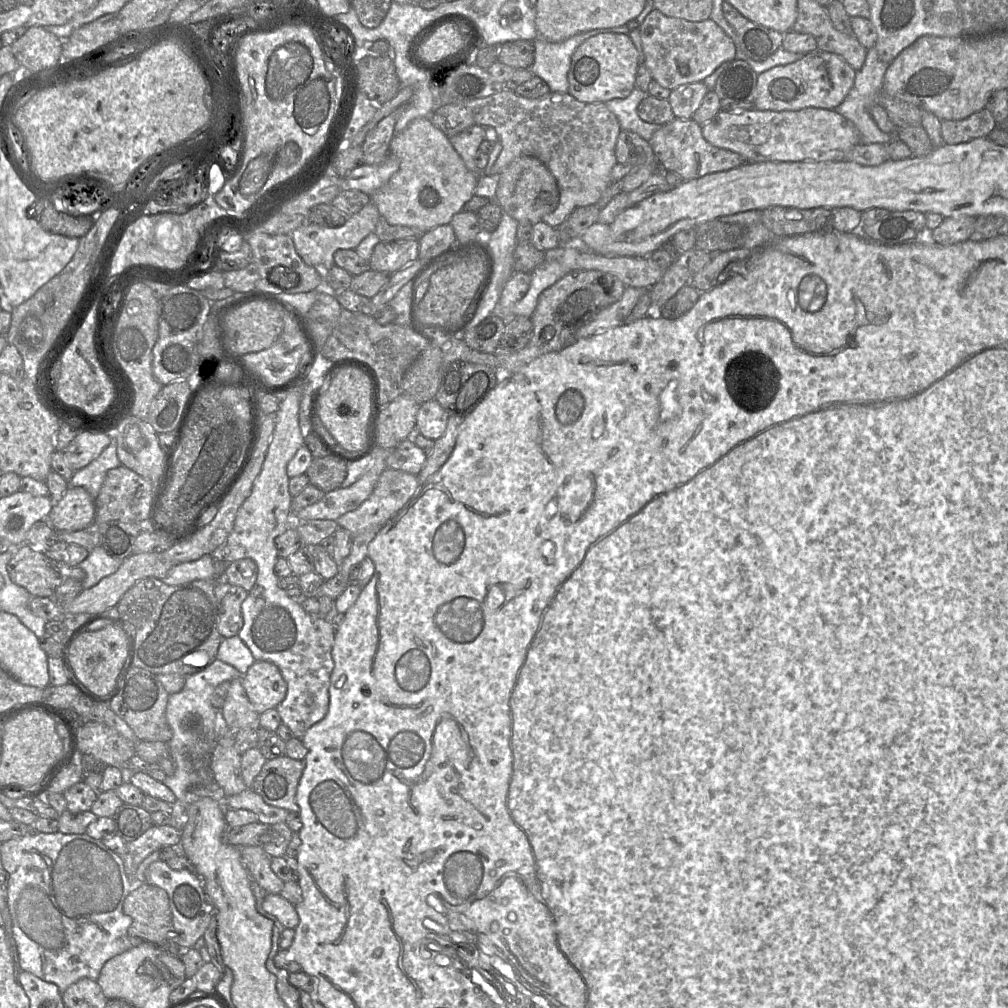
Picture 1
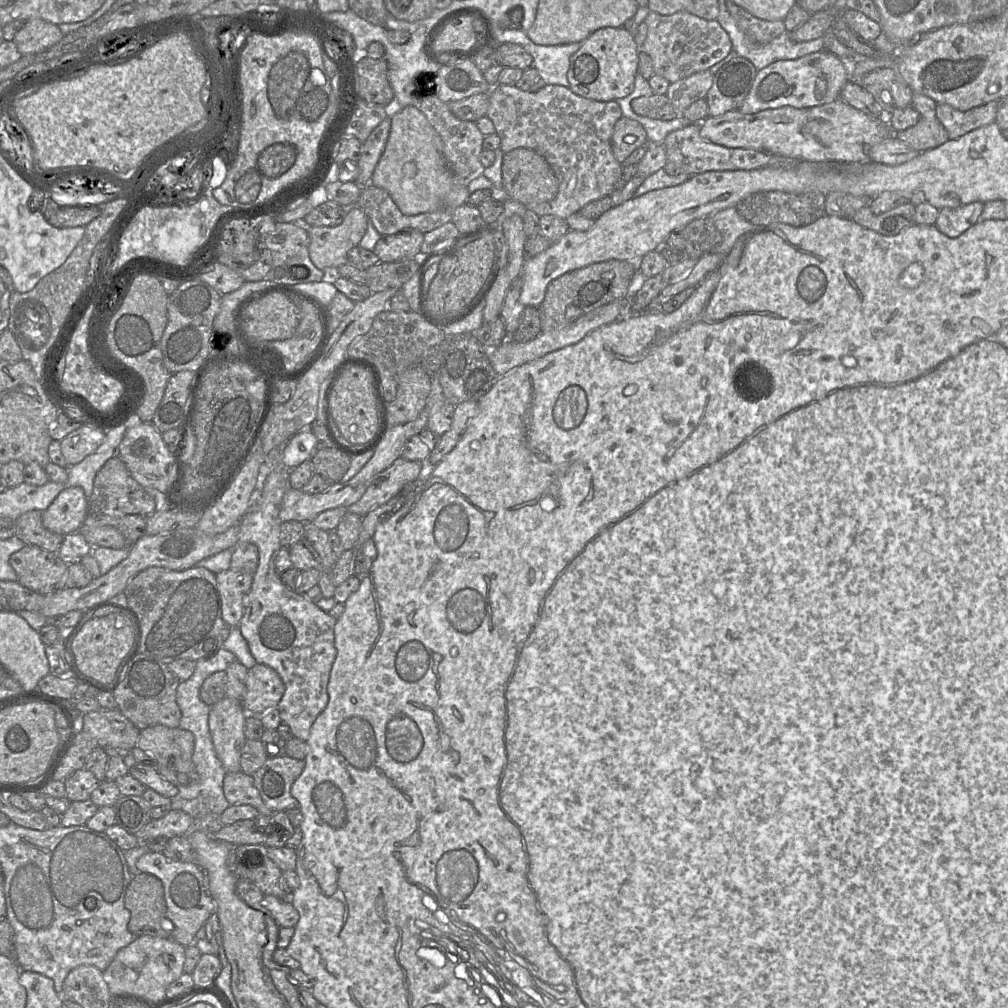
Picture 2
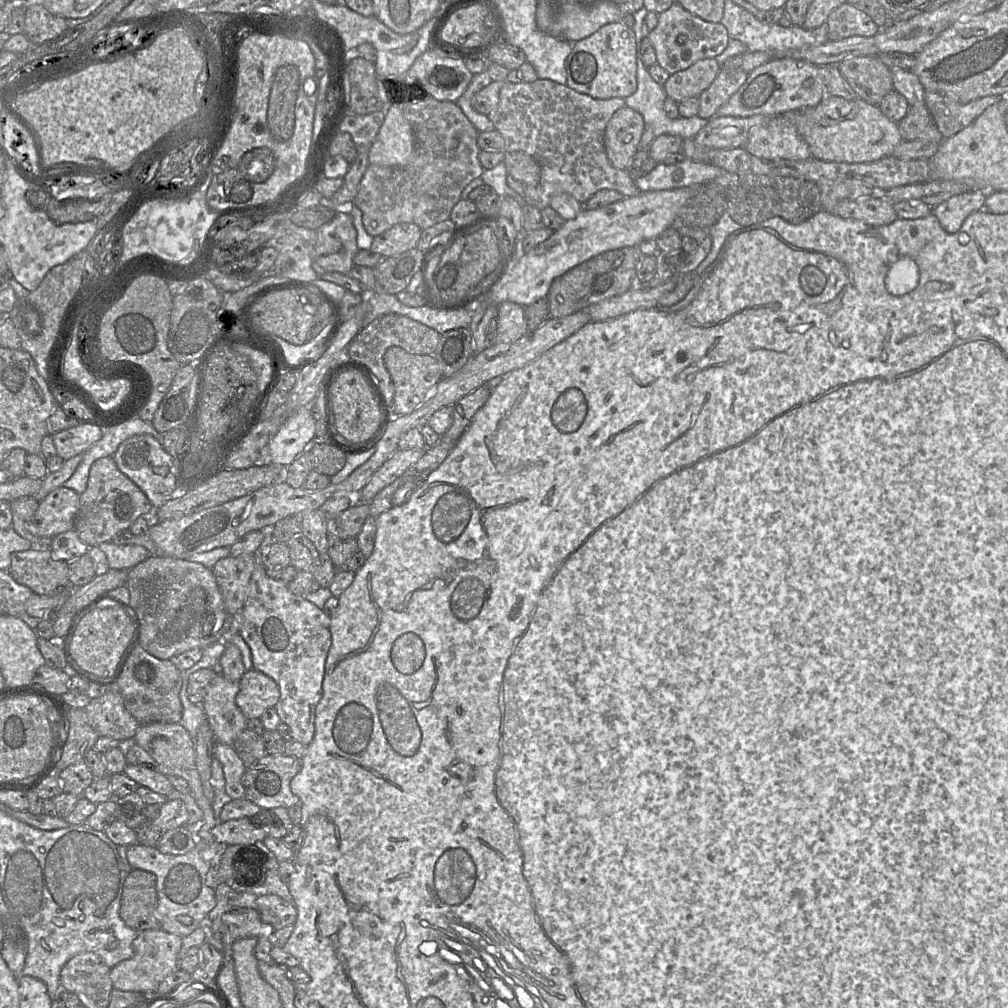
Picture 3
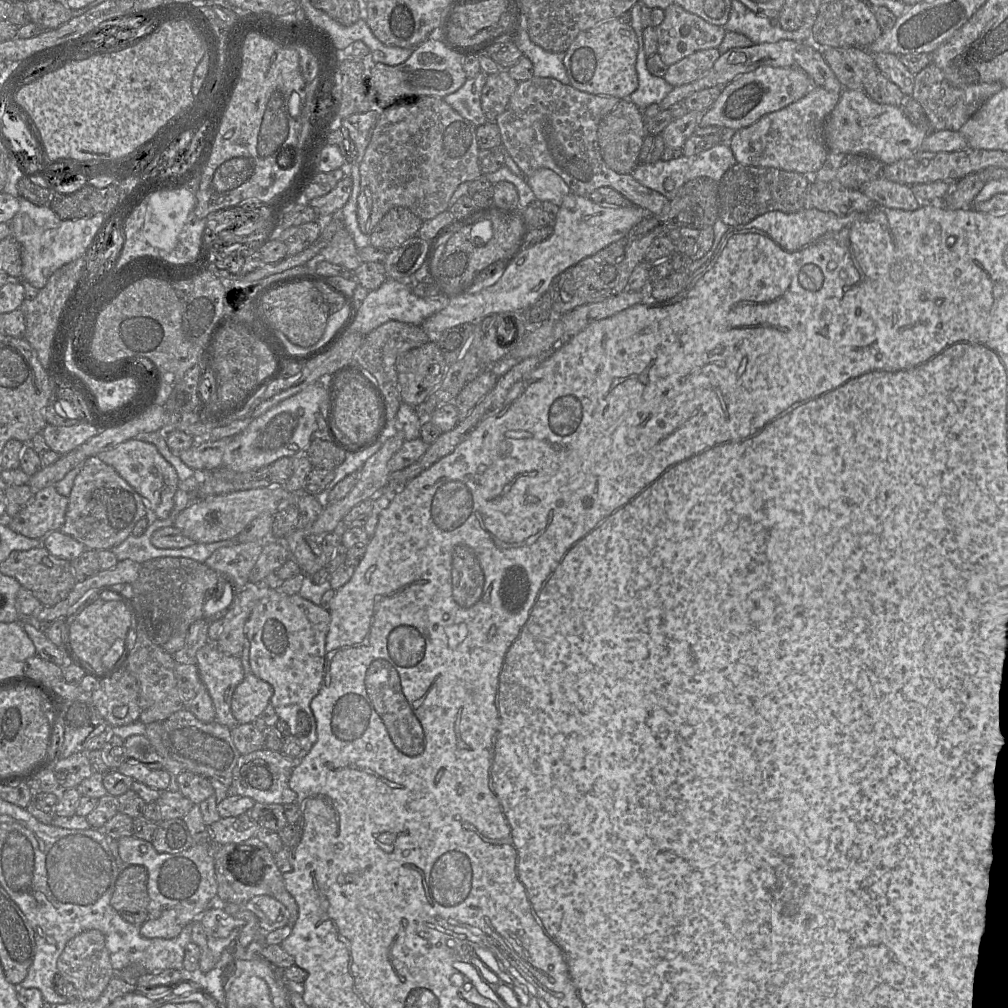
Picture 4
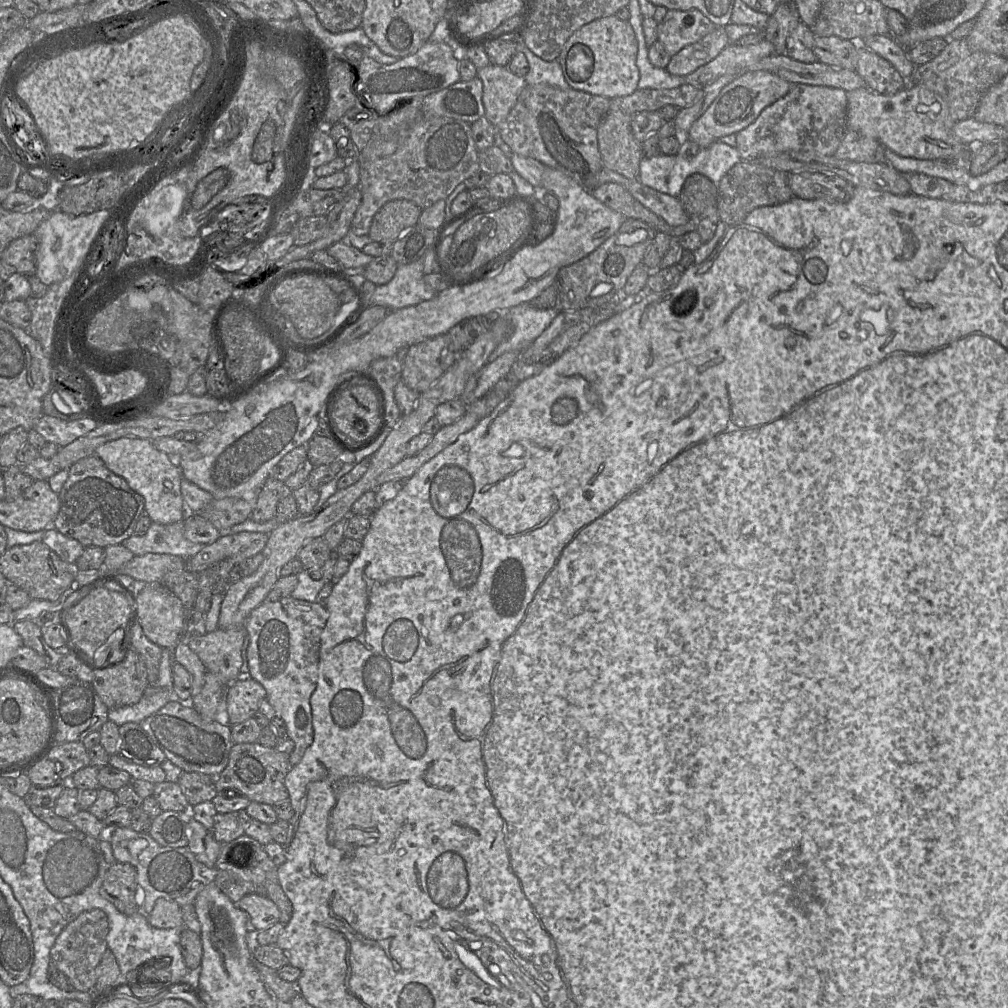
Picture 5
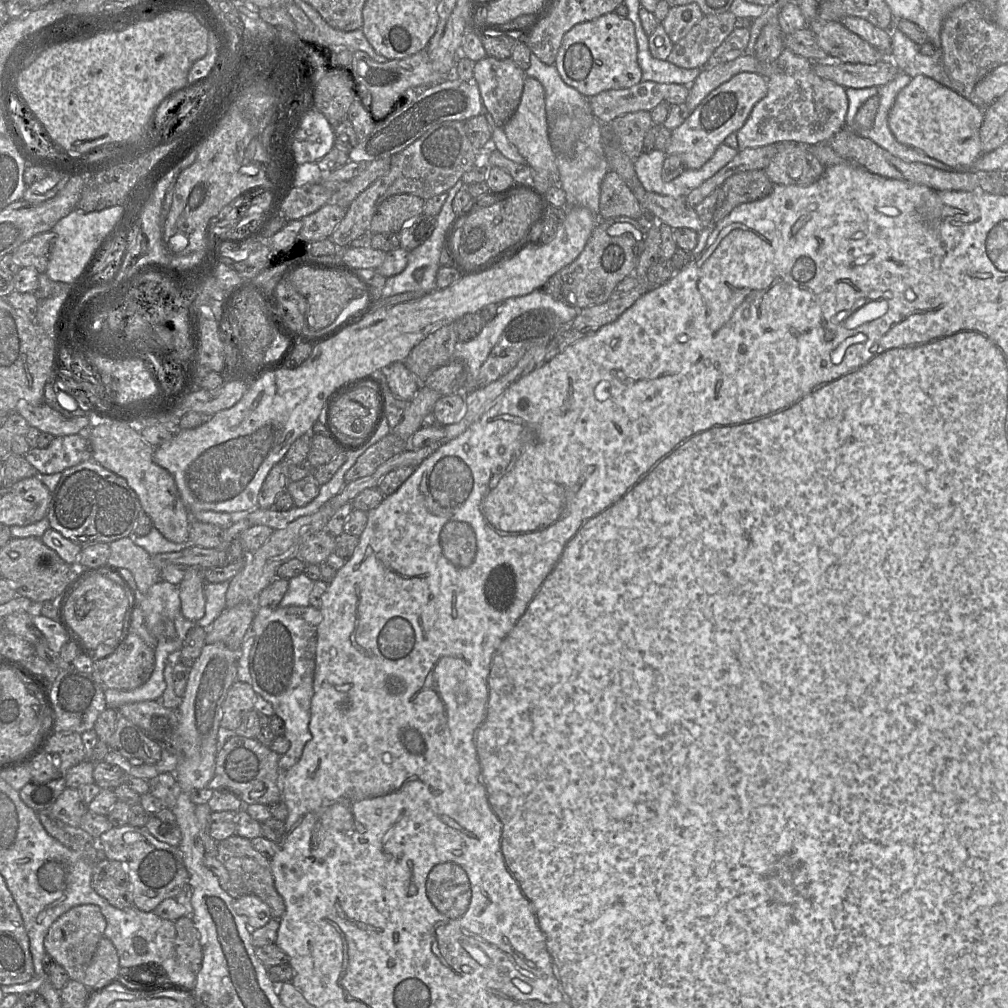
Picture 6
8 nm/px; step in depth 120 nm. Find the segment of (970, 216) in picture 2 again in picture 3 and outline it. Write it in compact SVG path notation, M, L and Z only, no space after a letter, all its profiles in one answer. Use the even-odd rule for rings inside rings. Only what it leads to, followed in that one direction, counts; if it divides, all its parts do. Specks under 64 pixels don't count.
M970 190L953 196L933 208L933 214L948 233L957 233L965 219L984 208L986 191Z

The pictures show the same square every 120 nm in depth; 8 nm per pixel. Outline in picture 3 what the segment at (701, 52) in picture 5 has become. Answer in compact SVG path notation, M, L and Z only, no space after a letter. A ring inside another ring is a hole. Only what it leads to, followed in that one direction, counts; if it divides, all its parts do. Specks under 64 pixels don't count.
M715 58L699 60L689 68L671 74L664 84L665 92L676 103L699 97L715 80L719 70Z

